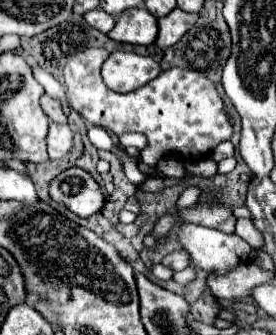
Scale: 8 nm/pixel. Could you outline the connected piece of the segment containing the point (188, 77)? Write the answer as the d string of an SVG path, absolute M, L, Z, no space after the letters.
M92 47L92 49L84 49L68 59L68 63L64 67L66 99L68 99L70 107L74 111L78 111L86 121L90 121L92 125L104 127L106 131L110 131L114 135L122 135L122 133L146 135L148 147L140 155L144 163L156 163L158 159L162 159L168 153L178 153L184 159L188 159L192 153L194 153L194 157L206 157L218 143L228 141L232 137L232 123L224 111L222 97L218 95L214 83L210 79L206 79L202 73L198 73L194 69L172 67L168 71L162 71L156 79L152 79L150 83L146 83L144 87L140 87L136 91L116 93L116 91L110 91L100 77L102 59L106 59L106 57L108 57L106 49Z

